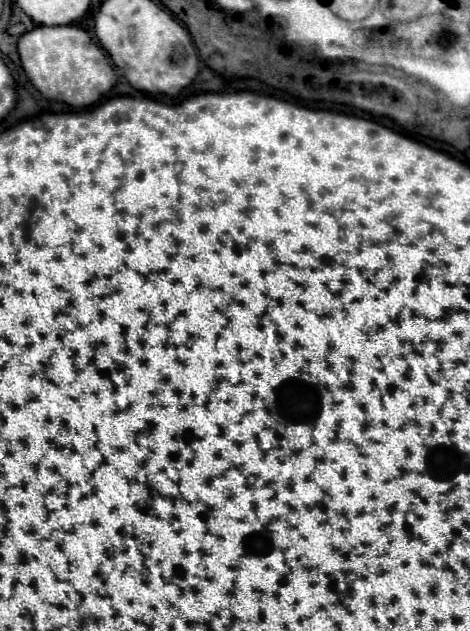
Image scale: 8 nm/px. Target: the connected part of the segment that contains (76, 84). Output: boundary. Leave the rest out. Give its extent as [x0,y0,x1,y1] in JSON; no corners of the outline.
[18,26,116,106]

